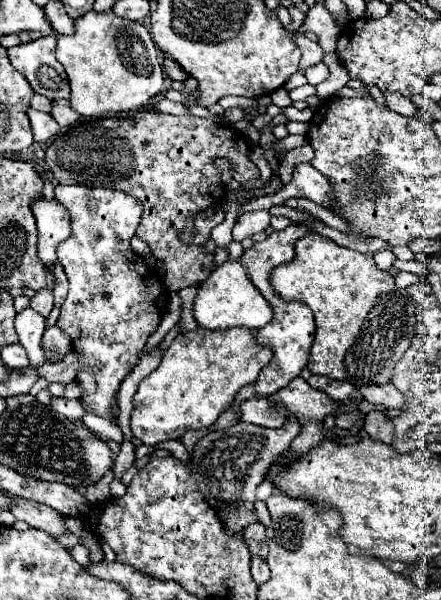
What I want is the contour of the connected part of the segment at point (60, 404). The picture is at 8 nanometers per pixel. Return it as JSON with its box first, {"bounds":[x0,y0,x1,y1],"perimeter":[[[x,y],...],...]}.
{"bounds":[51,398,85,420],"perimeter":[[[51,398],[51,408],[59,410],[61,414],[65,414],[69,420],[79,420],[85,410],[81,406],[79,400],[67,400],[67,398]]]}

